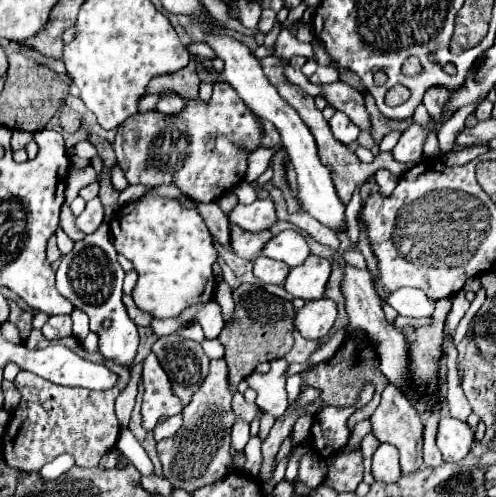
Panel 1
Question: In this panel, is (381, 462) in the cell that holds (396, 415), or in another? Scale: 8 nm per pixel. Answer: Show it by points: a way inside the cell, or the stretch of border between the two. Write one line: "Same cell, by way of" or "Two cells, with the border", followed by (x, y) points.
Two cells, with the border (381, 443), (389, 443), (390, 445), (396, 447), (397, 452), (399, 452), (400, 454), (400, 467), (403, 475)

